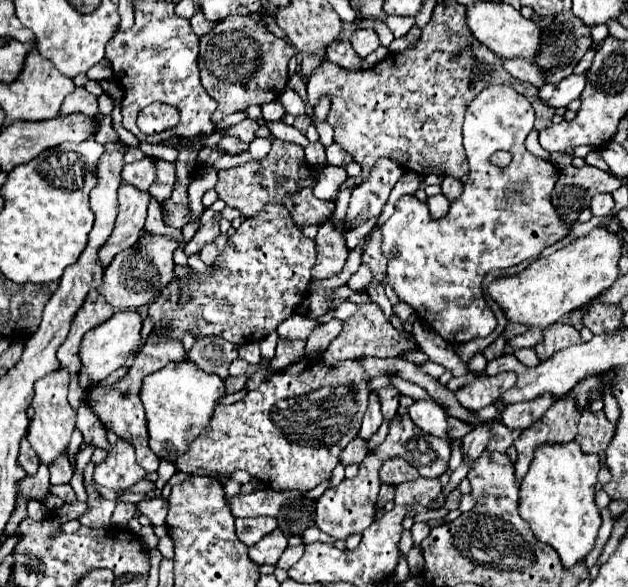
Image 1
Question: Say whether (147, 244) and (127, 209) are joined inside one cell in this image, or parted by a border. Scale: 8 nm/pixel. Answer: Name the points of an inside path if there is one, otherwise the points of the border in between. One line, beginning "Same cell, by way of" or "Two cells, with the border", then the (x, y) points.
Two cells, with the border (105, 268), (110, 266), (110, 263), (120, 251), (133, 247), (143, 232)

